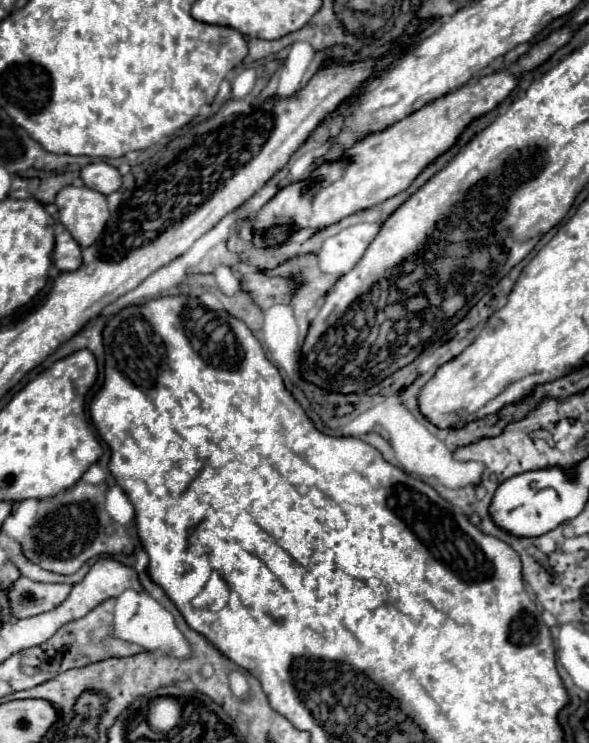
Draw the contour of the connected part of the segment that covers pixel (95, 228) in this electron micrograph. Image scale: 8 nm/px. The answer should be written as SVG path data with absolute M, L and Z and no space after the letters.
M65 186L57 194L55 204L59 208L61 224L83 248L91 246L99 238L111 216L107 196L87 186Z

